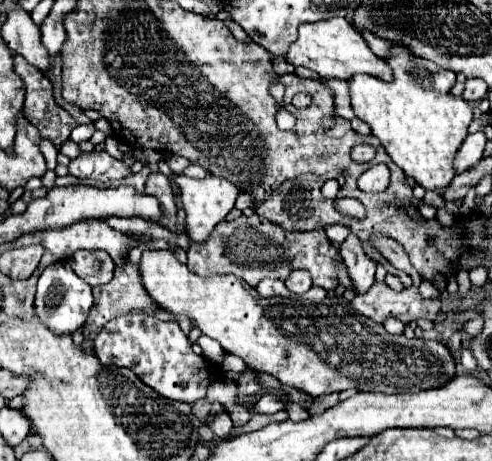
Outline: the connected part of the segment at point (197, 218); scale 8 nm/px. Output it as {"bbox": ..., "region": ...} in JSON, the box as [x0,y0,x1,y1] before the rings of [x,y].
{"bbox":[174,175,238,243],"region":[[[178,175],[174,179],[180,187],[182,193],[182,207],[186,211],[186,233],[192,241],[196,243],[206,243],[206,239],[210,237],[210,231],[214,231],[214,227],[226,219],[226,215],[232,211],[234,201],[238,197],[238,189],[228,183],[226,179],[208,175],[206,179],[190,179],[184,175]]]}

